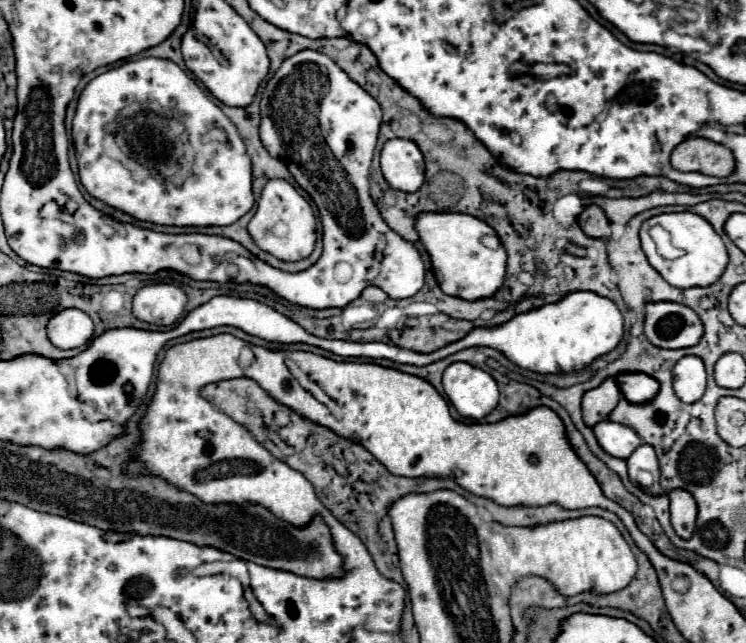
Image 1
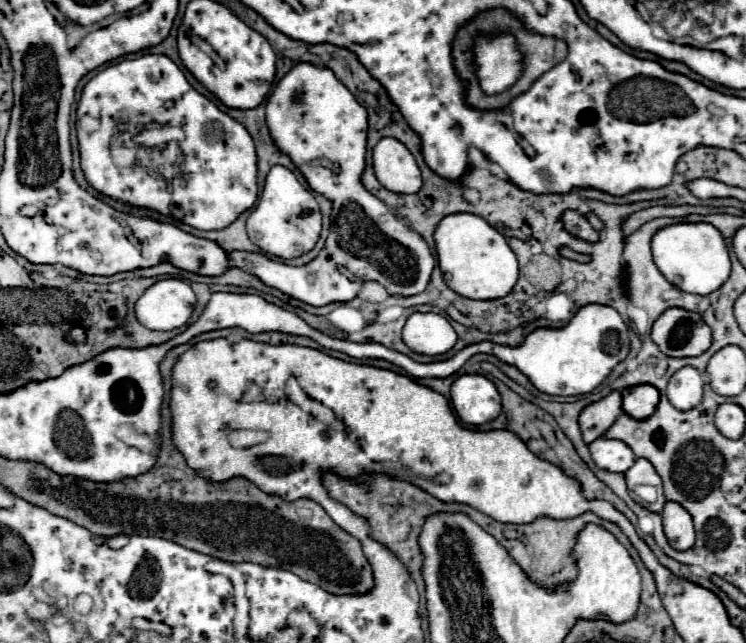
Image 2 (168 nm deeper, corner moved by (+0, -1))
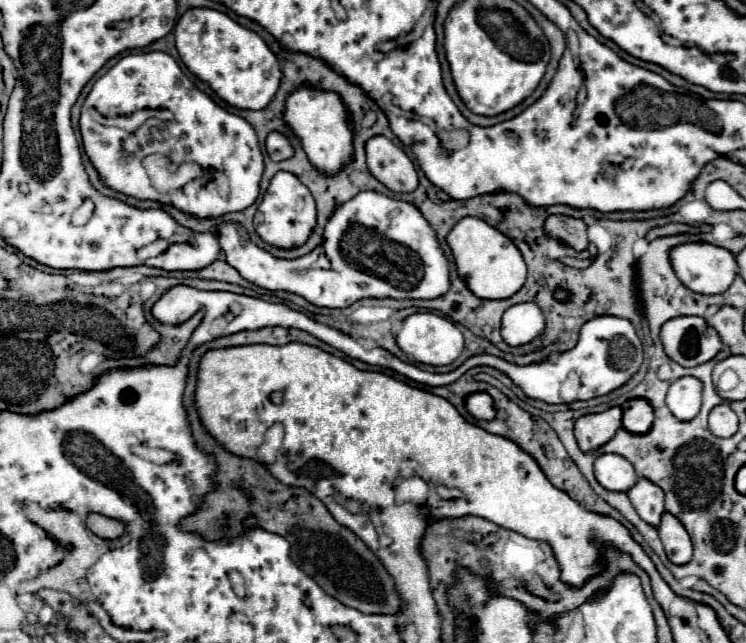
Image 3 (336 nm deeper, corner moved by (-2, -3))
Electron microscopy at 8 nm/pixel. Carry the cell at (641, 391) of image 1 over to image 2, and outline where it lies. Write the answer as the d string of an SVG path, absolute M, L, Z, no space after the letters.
M636 385L622 391L622 409L632 419L648 419L658 405L658 389L652 385Z

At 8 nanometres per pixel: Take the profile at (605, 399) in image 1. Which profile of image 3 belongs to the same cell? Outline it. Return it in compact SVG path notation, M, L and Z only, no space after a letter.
M610 407L602 413L580 417L576 421L574 435L576 435L580 449L590 451L590 449L598 449L606 441L610 441L620 427L622 427L622 409Z

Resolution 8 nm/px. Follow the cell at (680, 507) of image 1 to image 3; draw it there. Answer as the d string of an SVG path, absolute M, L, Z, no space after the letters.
M664 513L658 531L668 559L678 565L688 563L692 557L692 541L684 525L672 513Z

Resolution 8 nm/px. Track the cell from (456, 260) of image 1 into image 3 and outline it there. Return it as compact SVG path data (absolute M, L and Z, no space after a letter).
M462 217L448 233L446 243L452 249L458 275L480 299L508 299L520 291L526 281L526 265L518 247L498 229L478 217Z

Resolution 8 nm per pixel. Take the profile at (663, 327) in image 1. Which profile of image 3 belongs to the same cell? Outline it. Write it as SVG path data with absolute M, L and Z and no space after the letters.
M674 317L662 325L660 339L666 355L682 367L710 361L722 349L718 333L702 317Z

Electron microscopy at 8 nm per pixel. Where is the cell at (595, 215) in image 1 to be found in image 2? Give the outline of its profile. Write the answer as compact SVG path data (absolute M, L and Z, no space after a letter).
M564 211L562 217L560 217L560 221L562 221L564 229L566 229L570 235L574 235L574 237L578 237L578 239L584 239L584 241L590 241L590 243L598 241L598 231L594 231L594 229L590 227L588 219L582 217L580 213L576 213L576 211Z

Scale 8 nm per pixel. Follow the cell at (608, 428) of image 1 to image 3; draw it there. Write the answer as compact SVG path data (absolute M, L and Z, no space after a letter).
M602 453L594 461L594 473L600 485L610 491L628 491L638 481L632 463L616 453Z

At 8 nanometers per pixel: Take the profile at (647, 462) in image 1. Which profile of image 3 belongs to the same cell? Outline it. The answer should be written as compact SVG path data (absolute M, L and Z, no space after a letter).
M638 479L626 493L638 515L646 523L658 527L664 513L664 491L650 479Z

